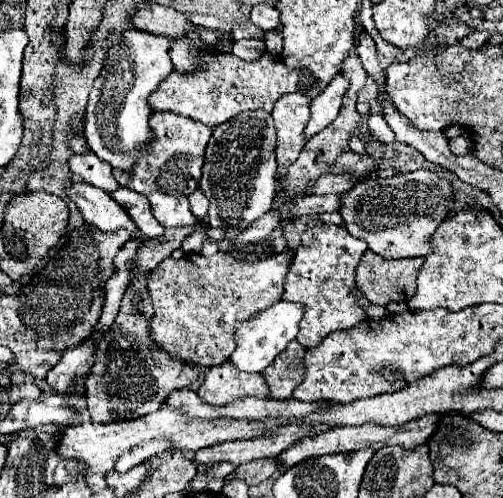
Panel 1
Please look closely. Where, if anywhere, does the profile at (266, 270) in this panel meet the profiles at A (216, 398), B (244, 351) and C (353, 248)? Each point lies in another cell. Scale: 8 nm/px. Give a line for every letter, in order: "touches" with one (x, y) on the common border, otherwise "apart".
A: touches (219, 364)
B: touches (248, 319)
C: touches (285, 275)

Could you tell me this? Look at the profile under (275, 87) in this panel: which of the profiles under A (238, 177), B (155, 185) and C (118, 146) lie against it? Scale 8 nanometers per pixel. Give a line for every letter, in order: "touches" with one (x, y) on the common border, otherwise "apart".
A: touches (240, 113)
B: touches (186, 116)
C: touches (156, 91)

